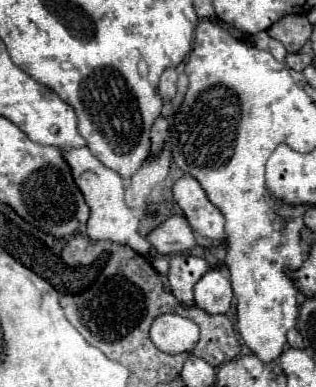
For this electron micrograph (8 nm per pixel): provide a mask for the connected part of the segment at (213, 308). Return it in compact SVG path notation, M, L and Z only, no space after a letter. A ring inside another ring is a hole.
M208 270L194 286L194 304L208 314L226 314L232 298L230 280L220 270Z

